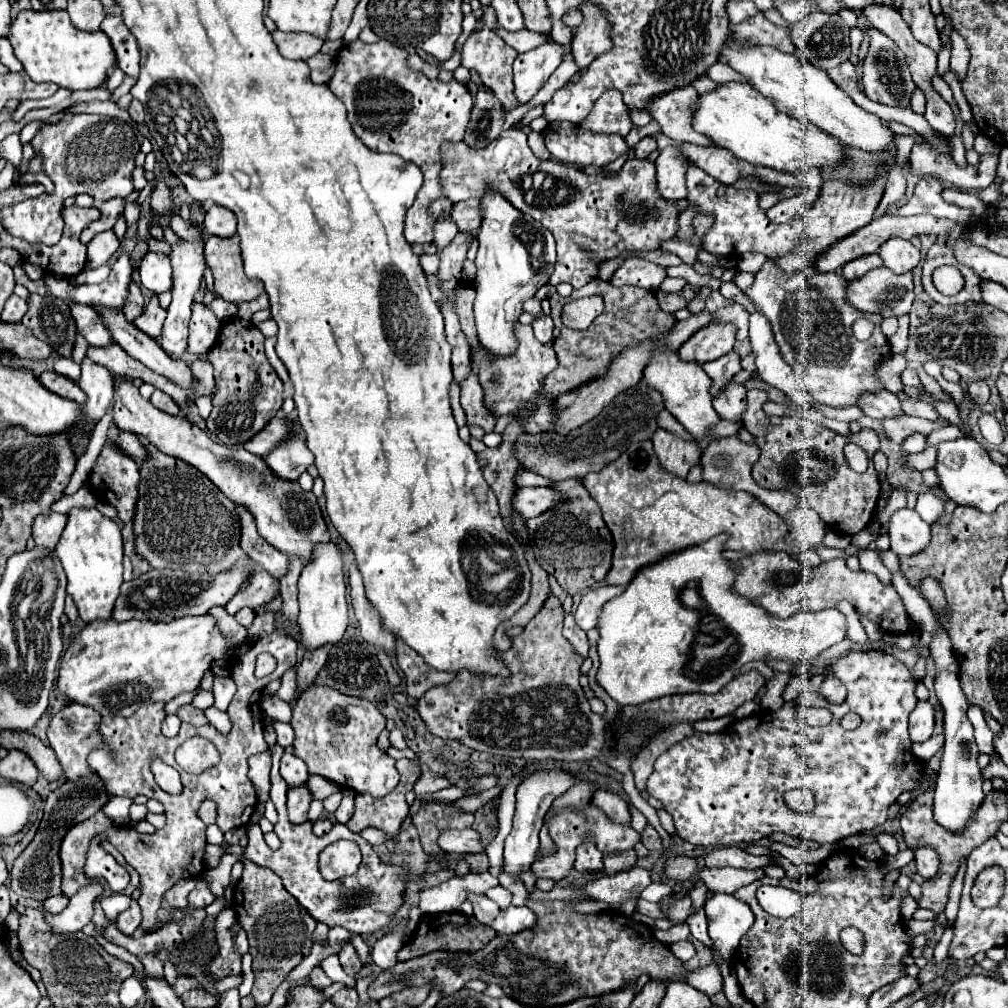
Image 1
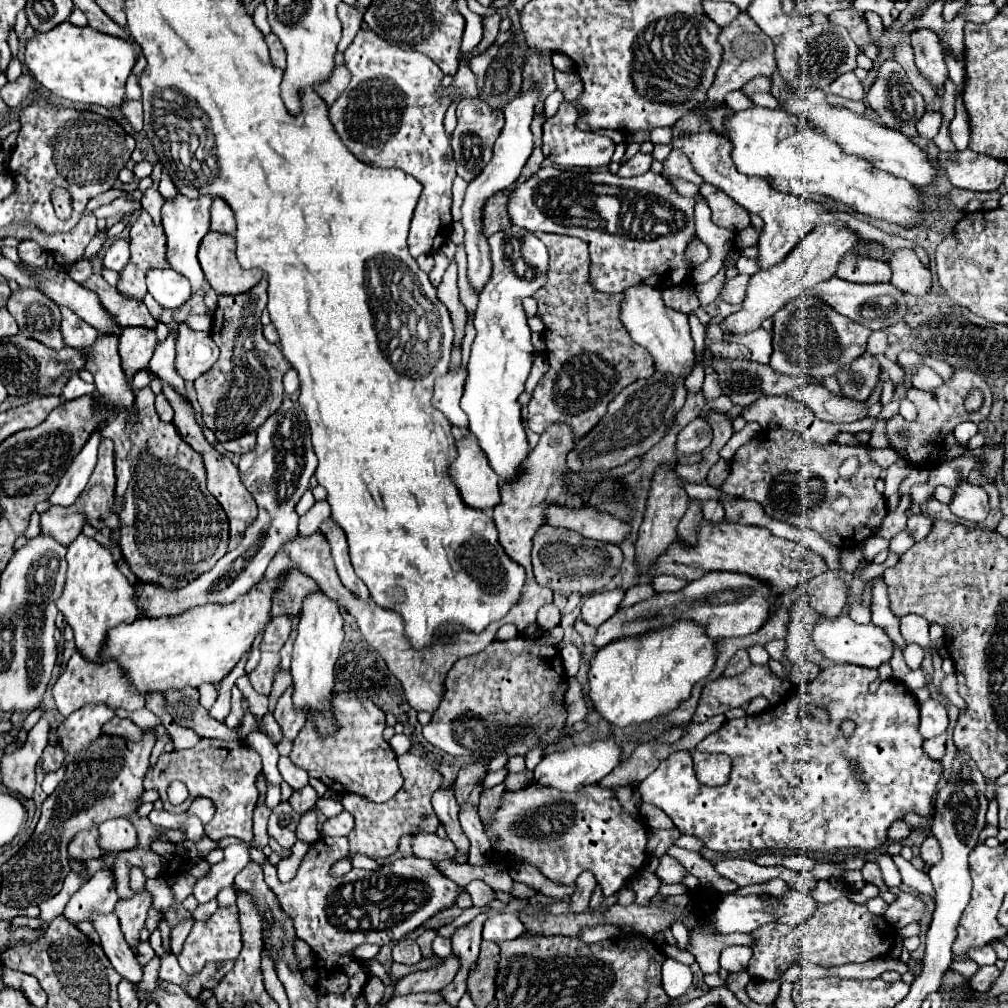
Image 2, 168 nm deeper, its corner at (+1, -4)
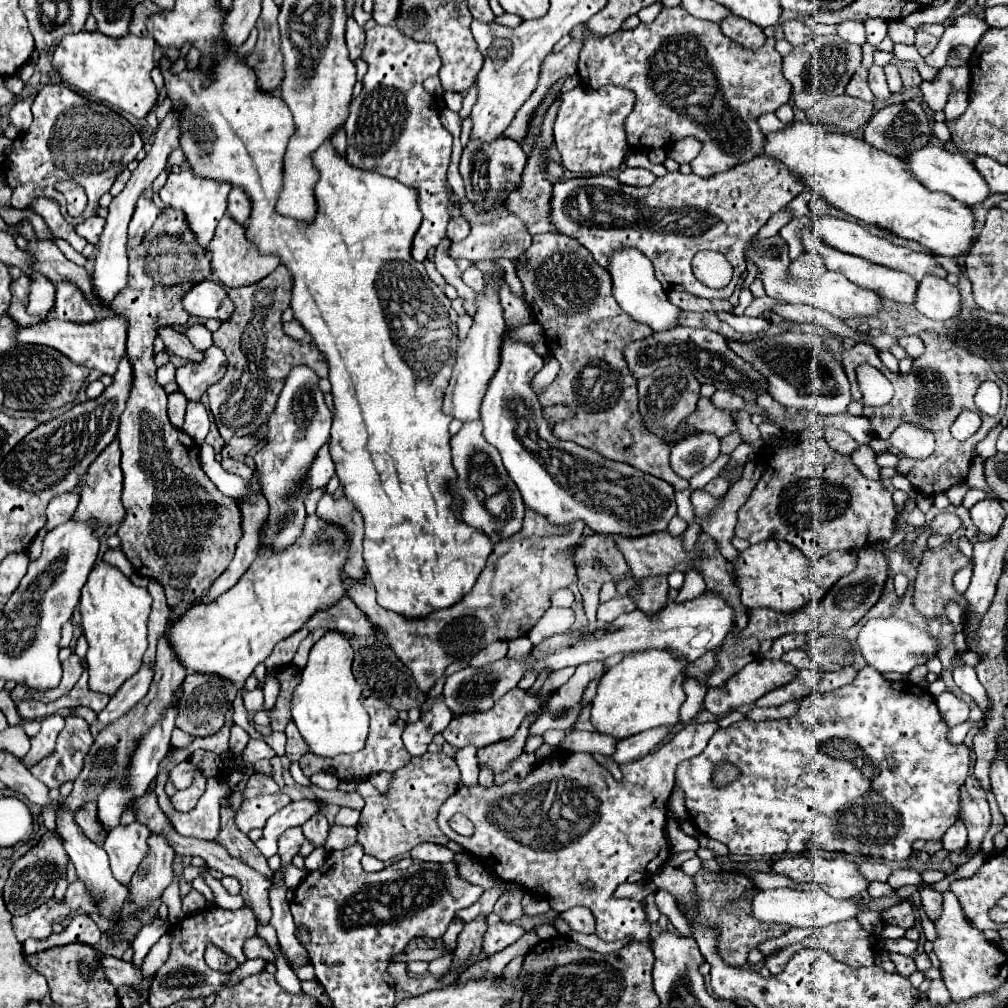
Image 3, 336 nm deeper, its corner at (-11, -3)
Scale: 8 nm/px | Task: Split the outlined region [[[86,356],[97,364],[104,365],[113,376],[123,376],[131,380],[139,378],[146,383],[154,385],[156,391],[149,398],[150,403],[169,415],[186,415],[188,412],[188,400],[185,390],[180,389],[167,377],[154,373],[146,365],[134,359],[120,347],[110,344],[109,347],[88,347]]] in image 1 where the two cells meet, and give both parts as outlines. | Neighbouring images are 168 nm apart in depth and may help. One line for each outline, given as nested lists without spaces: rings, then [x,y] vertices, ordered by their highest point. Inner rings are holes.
[[[110,344],[109,347],[88,347],[86,356],[97,364],[104,365],[110,370],[113,376],[123,376],[131,380],[139,378],[146,383],[154,385],[156,390],[162,391],[173,397],[174,402],[182,407],[182,415],[188,412],[188,400],[185,390],[180,389],[174,382],[171,382],[167,377],[154,373],[148,369],[146,365],[134,359],[120,347],[120,345]]]
[[[156,390],[152,393],[152,397],[149,400],[156,409],[161,409],[164,413],[173,416],[182,415],[182,407],[178,406],[174,402],[173,397],[170,397],[167,393]]]

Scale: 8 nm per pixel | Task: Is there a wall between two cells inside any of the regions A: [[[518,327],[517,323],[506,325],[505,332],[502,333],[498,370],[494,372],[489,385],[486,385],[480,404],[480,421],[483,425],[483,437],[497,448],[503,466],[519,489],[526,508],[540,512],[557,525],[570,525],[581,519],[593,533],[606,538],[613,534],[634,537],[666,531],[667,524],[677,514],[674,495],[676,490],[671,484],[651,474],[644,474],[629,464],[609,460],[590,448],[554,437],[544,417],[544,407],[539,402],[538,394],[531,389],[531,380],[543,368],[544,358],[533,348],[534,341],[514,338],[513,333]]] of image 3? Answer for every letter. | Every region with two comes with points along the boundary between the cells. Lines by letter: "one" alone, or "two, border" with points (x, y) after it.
A: one

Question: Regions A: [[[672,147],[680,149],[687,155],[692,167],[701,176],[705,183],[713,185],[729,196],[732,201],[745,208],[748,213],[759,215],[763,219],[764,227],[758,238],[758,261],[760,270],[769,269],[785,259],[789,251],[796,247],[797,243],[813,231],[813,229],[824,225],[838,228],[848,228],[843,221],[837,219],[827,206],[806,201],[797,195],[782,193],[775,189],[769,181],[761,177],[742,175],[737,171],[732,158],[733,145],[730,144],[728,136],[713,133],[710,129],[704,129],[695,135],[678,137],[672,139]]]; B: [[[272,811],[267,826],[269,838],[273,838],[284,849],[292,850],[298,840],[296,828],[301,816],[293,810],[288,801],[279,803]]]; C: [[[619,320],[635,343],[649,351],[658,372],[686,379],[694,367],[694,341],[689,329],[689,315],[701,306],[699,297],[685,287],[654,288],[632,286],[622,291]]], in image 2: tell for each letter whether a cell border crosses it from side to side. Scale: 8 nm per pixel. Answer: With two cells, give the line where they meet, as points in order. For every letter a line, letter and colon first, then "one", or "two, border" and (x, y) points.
A: one
B: one
C: two, border (661, 289), (662, 301), (667, 307), (681, 310), (687, 314)

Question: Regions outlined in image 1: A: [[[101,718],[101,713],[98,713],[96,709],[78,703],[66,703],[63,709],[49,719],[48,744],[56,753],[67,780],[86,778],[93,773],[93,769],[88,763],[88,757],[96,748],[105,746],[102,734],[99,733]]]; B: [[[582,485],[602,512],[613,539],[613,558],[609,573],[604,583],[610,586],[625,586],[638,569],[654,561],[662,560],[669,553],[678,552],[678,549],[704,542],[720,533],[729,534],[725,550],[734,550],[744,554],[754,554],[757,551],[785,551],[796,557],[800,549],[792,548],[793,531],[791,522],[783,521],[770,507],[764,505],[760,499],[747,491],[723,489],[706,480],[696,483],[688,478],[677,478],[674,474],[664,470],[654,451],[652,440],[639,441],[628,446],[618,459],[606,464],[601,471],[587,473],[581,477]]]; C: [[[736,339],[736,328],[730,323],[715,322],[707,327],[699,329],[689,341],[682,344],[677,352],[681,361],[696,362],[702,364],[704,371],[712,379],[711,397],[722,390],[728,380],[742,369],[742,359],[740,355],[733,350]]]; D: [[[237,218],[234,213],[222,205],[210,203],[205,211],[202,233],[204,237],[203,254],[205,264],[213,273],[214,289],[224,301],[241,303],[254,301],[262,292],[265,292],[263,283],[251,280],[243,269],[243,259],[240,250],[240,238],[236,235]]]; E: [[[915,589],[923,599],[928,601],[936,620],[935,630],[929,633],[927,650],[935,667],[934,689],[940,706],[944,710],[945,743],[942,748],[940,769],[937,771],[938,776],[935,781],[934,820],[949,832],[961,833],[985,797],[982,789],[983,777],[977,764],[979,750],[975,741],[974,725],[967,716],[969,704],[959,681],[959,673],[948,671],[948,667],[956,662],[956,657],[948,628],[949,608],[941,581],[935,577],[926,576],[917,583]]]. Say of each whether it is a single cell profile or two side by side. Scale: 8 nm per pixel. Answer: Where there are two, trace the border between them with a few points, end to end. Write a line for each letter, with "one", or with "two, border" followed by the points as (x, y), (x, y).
A: one
B: one
C: two, border (733, 350), (725, 356), (702, 364)
D: two, border (235, 234), (227, 237), (206, 236)
E: one

